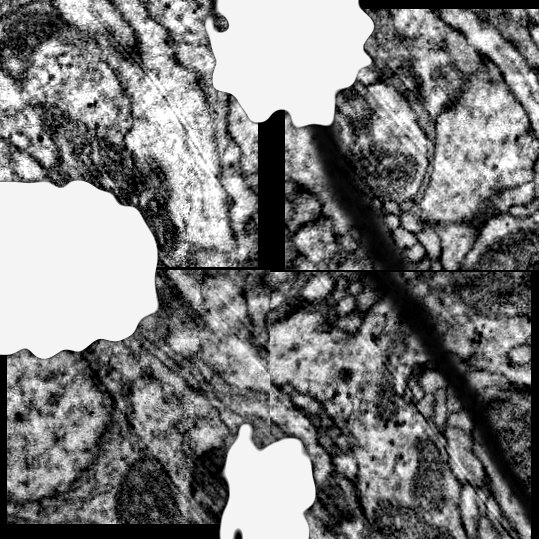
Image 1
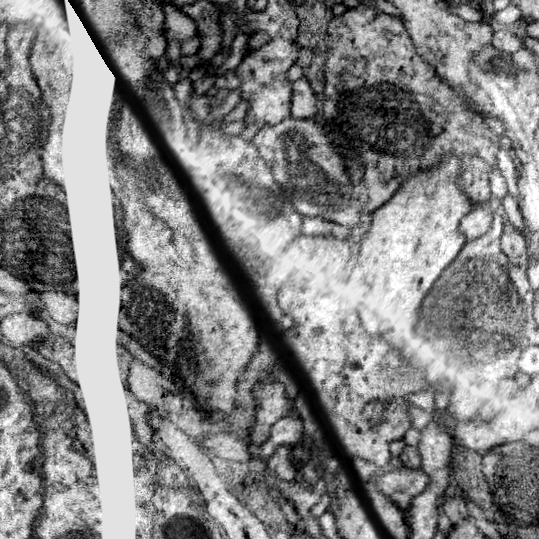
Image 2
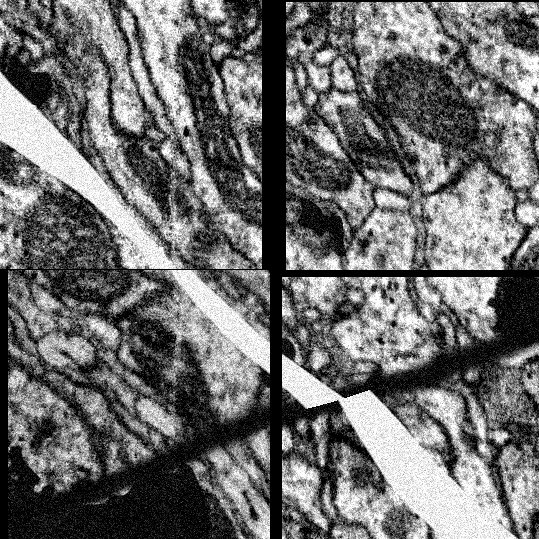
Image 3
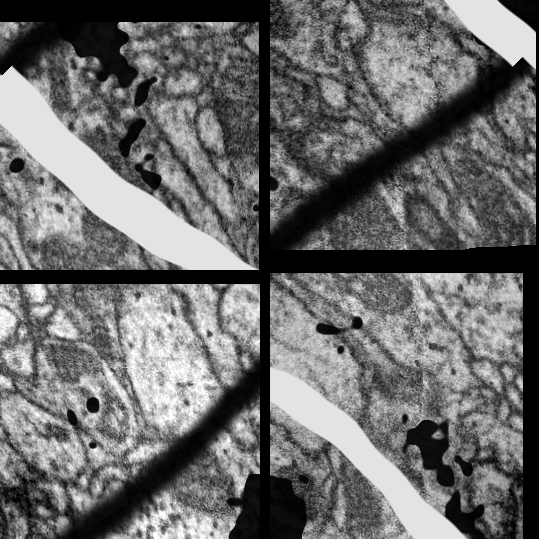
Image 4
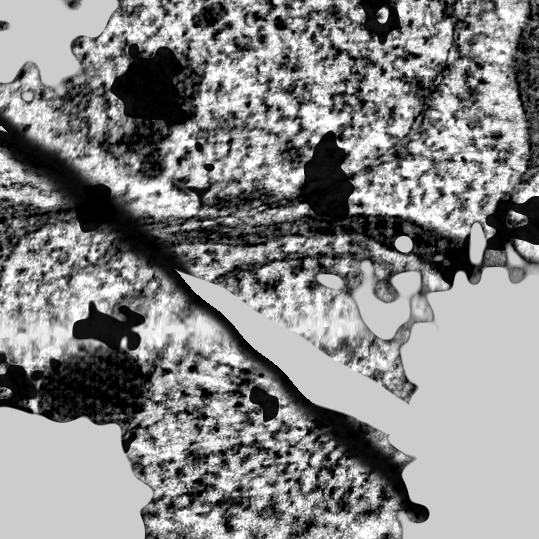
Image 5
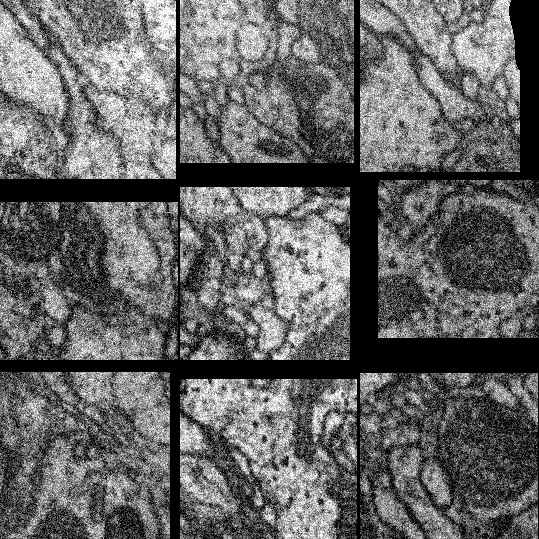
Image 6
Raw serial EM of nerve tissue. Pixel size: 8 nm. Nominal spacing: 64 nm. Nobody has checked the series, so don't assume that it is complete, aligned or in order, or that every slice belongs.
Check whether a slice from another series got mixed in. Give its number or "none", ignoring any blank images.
5

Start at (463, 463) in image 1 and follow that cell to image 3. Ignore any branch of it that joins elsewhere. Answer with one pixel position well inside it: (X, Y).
(424, 431)

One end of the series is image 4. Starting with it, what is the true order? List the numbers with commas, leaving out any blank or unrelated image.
4, 6, 1, 2, 3

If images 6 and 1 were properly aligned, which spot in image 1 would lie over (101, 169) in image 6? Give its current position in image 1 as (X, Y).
(174, 139)

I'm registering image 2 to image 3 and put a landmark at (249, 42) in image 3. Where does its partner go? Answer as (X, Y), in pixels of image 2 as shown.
(225, 70)

